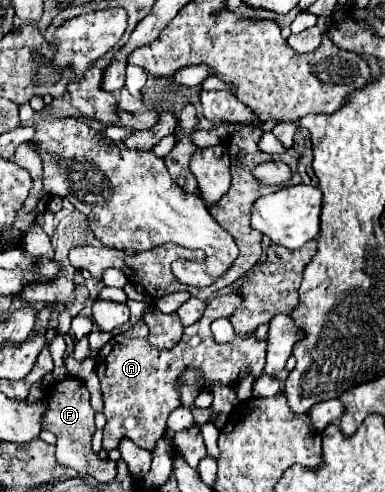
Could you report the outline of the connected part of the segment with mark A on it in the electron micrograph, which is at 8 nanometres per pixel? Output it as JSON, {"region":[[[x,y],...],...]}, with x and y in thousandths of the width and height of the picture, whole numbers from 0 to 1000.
{"region":[[[618,596],[566,600],[540,612],[525,648],[478,669],[473,693],[452,709],[405,709],[384,697],[384,665],[364,652],[348,669],[296,681],[249,726],[249,758],[265,787],[270,811],[270,892],[265,909],[275,917],[306,909],[317,888],[343,892],[358,909],[395,917],[416,884],[431,876],[436,839],[468,827],[468,803],[457,795],[457,770],[483,746],[514,746],[530,758],[530,787],[551,774],[571,774],[577,783],[613,783],[634,758],[655,754],[660,766],[675,766],[675,754],[691,738],[691,693],[665,693],[660,681],[629,689],[613,685],[592,701],[566,701],[551,685],[545,657],[566,644],[603,640],[623,620]]]}

